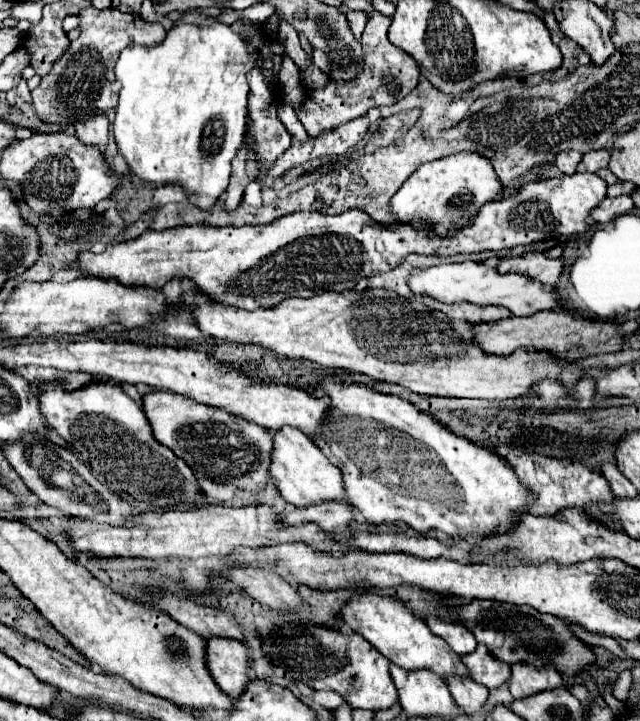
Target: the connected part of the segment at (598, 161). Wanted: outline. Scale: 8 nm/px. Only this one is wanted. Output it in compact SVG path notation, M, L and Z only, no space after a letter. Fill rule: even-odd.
M595 150L593 154L585 154L583 160L577 166L577 172L597 172L601 168L609 166L609 152L607 150Z

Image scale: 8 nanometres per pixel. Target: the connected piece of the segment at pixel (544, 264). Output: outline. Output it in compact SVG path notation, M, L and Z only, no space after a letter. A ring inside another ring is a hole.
M541 252L517 256L517 258L501 258L497 266L499 274L507 274L507 272L525 274L529 278L539 280L543 286L549 286L549 288L553 288L553 284L545 282L545 278L549 278L549 274L555 274L559 278L561 270L563 270L563 260L551 260L543 256Z

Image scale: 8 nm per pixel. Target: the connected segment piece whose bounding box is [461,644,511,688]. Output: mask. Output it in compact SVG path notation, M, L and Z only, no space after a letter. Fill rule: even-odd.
M477 646L473 654L467 654L461 658L469 670L473 670L473 680L487 686L487 688L497 688L511 678L511 666L505 666L503 662L497 662L493 654L489 654L487 646Z

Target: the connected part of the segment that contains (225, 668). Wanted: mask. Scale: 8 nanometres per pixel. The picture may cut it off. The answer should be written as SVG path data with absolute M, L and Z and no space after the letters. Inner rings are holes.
M209 638L207 662L215 682L233 700L237 700L245 692L245 688L253 682L253 678L249 676L247 646L237 640Z

